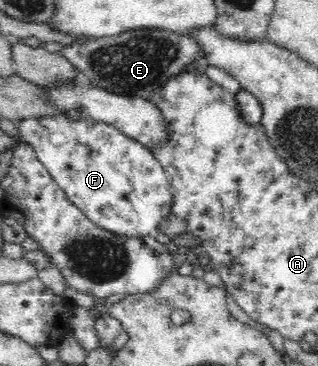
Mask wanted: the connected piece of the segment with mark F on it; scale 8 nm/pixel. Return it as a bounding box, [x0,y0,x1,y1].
[16,114,173,237]

